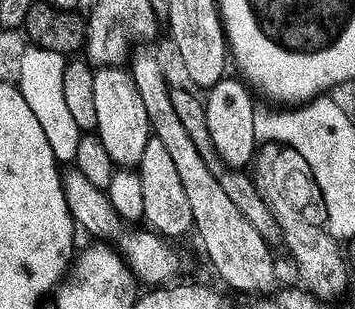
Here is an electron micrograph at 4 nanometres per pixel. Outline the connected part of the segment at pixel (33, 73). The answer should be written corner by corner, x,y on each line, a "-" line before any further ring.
32,45
26,46
20,62
20,72
16,86
21,89
23,101
35,115
43,129
43,137
51,147
51,153
57,158
58,164
72,164
77,157
79,141
83,132
75,125
71,112
67,110
67,101
63,98
63,73
65,72
66,56
51,53
51,49
39,49

